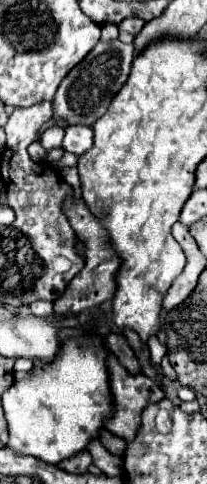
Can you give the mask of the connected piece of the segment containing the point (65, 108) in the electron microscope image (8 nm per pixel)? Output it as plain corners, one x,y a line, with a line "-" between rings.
98,41
98,45
64,77
56,91
54,117
68,119
70,125
94,125
108,109
112,97
120,91
130,75
130,67
134,61
134,47
114,41

